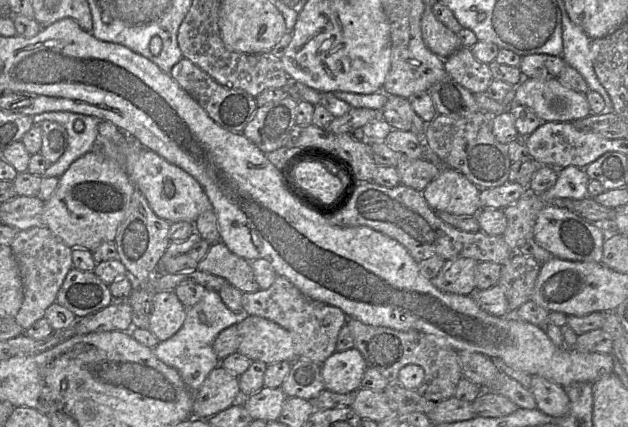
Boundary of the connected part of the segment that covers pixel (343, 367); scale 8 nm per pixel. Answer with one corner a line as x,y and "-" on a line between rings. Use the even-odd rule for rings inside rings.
356,348
335,351
321,366
325,389
339,394
355,393
361,388
366,369
366,362

